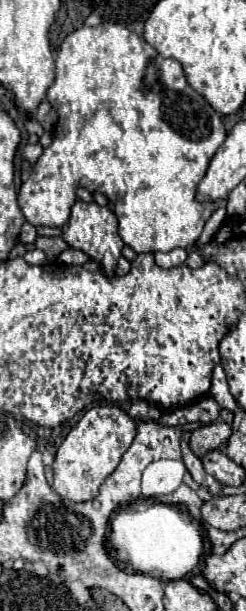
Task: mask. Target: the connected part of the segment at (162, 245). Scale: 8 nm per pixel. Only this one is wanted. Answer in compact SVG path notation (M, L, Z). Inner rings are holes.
M103 22L97 28L83 26L73 30L57 48L55 82L49 86L45 98L51 106L57 106L59 118L53 144L45 148L31 176L19 188L17 204L27 222L61 228L75 202L75 190L83 186L89 192L103 192L113 202L113 212L119 218L119 236L137 254L191 248L201 236L207 218L221 204L197 202L195 192L227 132L221 116L189 86L181 64L161 58L153 46L121 24Z

